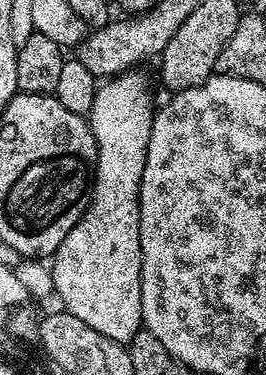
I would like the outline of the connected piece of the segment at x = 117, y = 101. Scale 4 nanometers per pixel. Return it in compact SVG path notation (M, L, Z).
M139 72L118 74L98 85L95 104L87 115L89 127L97 141L97 165L93 171L93 185L89 206L81 219L63 236L57 253L52 255L53 286L61 297L64 313L79 316L87 328L95 328L112 342L128 344L143 329L141 320L141 241L139 240L139 196L143 180L143 164L147 160L147 144L155 105L149 95L149 86Z

